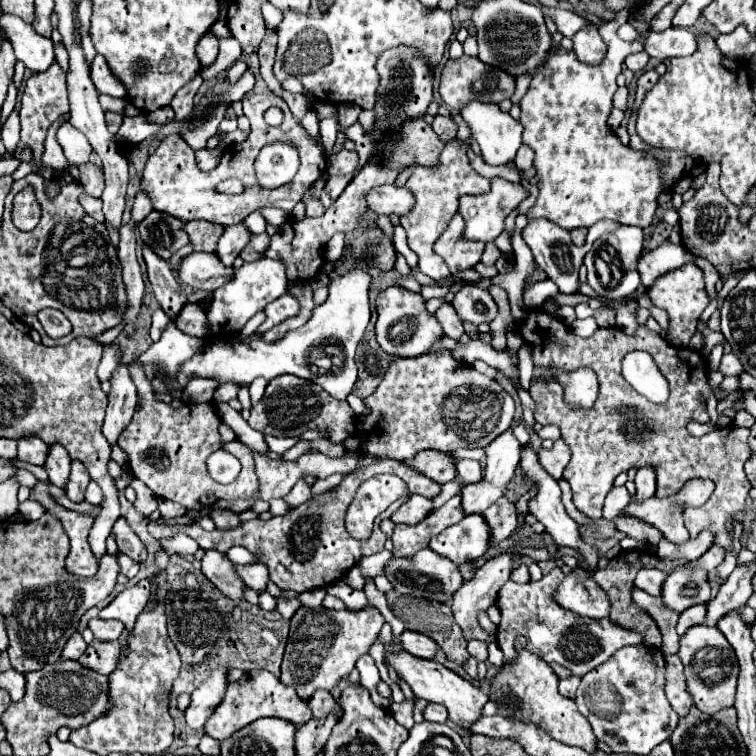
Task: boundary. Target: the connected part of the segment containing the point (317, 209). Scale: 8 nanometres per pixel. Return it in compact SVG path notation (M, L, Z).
M306 192L306 196L302 200L306 204L306 216L322 216L324 214L324 208L322 208L320 200L318 198L312 198L310 192Z

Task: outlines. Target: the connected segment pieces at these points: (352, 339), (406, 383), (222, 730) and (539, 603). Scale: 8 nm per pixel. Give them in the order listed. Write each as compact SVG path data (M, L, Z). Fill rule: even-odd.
M356 260L356 268L350 268L344 274L332 276L328 300L312 310L312 318L304 326L286 334L282 340L272 344L262 342L260 338L250 344L242 344L238 338L206 342L200 348L200 352L196 352L180 368L178 382L181 388L184 389L187 386L192 376L216 378L220 382L250 384L258 376L272 380L280 374L294 374L294 376L318 382L334 398L346 400L346 396L354 388L356 372L358 372L354 362L354 352L370 320L368 290L370 290L372 276L368 274L368 268L358 266L360 262L362 260Z
M442 348L440 352L434 352L434 354L392 360L392 364L388 366L382 382L378 384L378 388L374 390L374 394L370 394L364 400L364 404L368 406L370 412L368 414L358 414L356 434L354 434L358 438L358 442L360 442L360 452L362 454L368 454L368 456L376 456L376 458L394 458L394 460L400 460L400 462L406 462L406 464L410 464L410 460L420 450L426 450L426 448L434 448L434 450L442 450L442 452L454 452L456 448L486 448L488 442L492 442L492 438L498 438L504 430L508 430L512 426L512 418L514 418L514 400L512 400L512 396L508 392L504 392L502 386L496 380L490 380L490 378L482 376L472 366L462 366L460 362L456 362L446 348Z
M248 670L242 674L242 678L238 682L232 682L228 686L220 706L216 706L216 710L212 712L212 716L204 724L204 732L216 740L224 740L224 738L230 738L242 726L246 726L258 718L264 718L264 716L284 718L284 720L292 722L294 726L300 726L308 718L312 718L312 712L310 712L308 704L302 702L290 686L284 686L272 672Z
M560 566L544 574L536 582L526 582L518 584L508 580L496 598L496 604L500 608L500 624L496 630L496 638L500 644L500 650L504 652L504 660L516 658L514 654L514 638L524 636L526 650L532 650L536 656L546 660L552 670L558 674L558 678L568 678L568 676L584 676L598 664L606 662L616 650L622 646L630 644L640 644L642 636L630 630L624 630L616 624L612 624L608 618L606 620L590 620L584 616L578 616L570 610L564 610L556 600L554 592L556 586L564 580L564 572Z

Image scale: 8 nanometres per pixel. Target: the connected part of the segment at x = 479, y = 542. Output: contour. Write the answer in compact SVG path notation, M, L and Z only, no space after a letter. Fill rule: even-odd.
M470 514L432 538L430 548L450 558L454 564L462 564L484 556L484 552L490 548L490 536L492 532L488 522L484 522L484 516Z

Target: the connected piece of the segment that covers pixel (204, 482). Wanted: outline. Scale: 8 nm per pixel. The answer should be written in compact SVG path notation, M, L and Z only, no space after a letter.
M134 362L130 366L130 376L138 388L140 408L134 412L132 422L122 430L118 446L128 454L128 464L134 478L142 480L156 496L174 500L184 508L212 506L220 498L228 502L258 498L260 480L254 470L254 460L248 446L244 446L240 440L224 444L224 450L232 452L242 464L242 472L236 478L236 482L232 482L232 486L222 486L216 480L212 480L206 468L208 456L222 446L218 434L218 426L222 420L218 412L212 408L212 404L206 402L206 404L186 404L182 408L172 408L170 404L160 402L152 396L154 394L152 384L140 362Z

